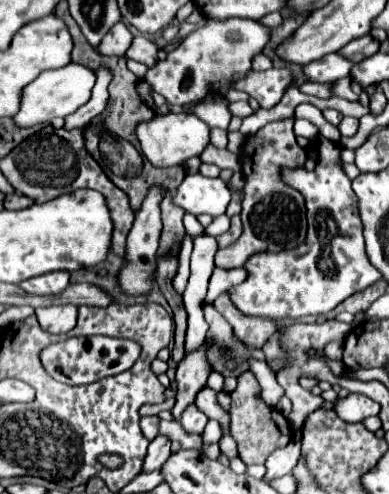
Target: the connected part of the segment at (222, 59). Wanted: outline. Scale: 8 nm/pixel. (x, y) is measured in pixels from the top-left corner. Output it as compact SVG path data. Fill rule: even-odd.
M210 19L204 27L198 27L180 45L168 51L166 57L156 63L156 67L150 67L144 81L148 81L156 93L164 95L170 105L200 101L212 91L224 95L230 81L236 81L250 69L252 57L262 51L268 37L270 29L252 19Z

